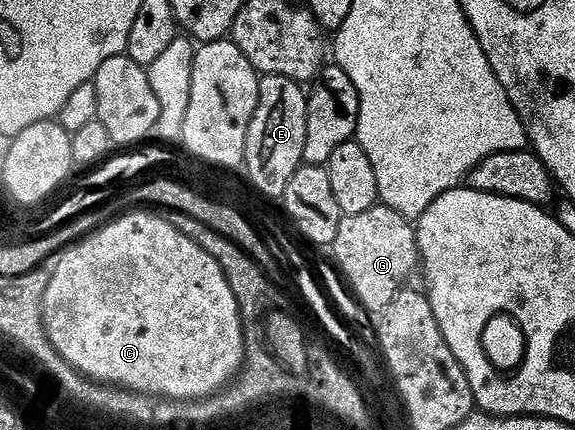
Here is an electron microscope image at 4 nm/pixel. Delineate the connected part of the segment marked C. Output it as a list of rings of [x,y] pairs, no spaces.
[[[143,208],[127,213],[131,214],[125,215],[124,218],[116,217],[107,225],[99,227],[94,234],[68,246],[58,255],[43,301],[43,327],[47,330],[53,348],[79,374],[112,388],[150,394],[172,402],[193,402],[226,390],[243,369],[247,356],[247,341],[244,338],[243,317],[239,311],[237,296],[233,296],[233,288],[225,272],[217,264],[217,260],[213,260],[213,256],[205,252],[205,248],[198,246],[188,234],[178,230],[166,217]]]

